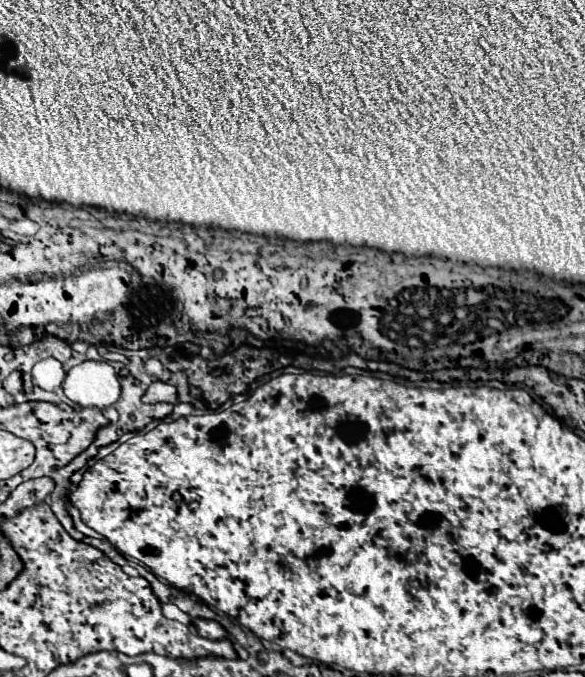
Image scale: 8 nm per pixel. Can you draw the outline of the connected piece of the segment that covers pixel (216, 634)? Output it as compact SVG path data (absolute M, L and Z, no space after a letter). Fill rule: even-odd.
M194 619L192 625L196 627L198 635L202 637L208 637L208 639L222 639L222 637L228 637L226 631L222 629L222 625L218 621L210 621L210 619Z

